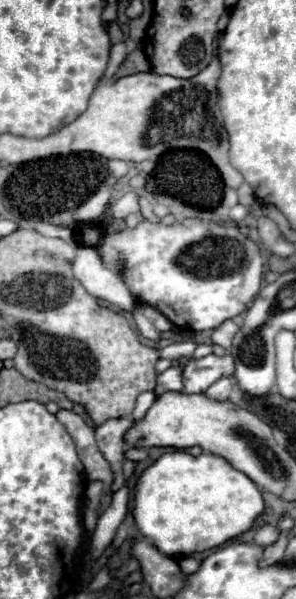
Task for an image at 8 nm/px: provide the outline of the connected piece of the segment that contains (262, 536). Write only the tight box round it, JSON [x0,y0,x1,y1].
[254,525,280,547]

